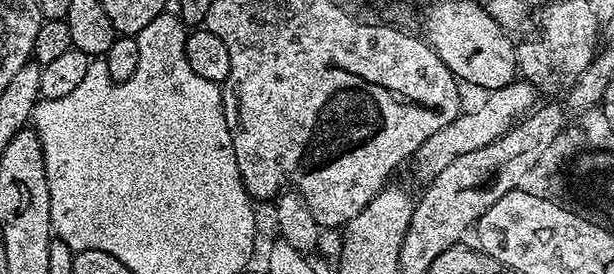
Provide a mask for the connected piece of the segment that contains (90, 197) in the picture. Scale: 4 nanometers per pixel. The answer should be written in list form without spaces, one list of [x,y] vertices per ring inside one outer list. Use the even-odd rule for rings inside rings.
[[[168,17],[156,19],[155,21],[151,21],[151,25],[147,25],[147,29],[141,31],[139,36],[139,50],[137,53],[137,68],[133,76],[127,81],[123,81],[122,83],[114,81],[109,75],[109,70],[107,69],[104,58],[97,57],[90,62],[89,68],[87,69],[87,77],[83,77],[83,82],[71,93],[67,93],[67,97],[41,99],[37,104],[37,108],[33,111],[31,127],[32,130],[37,132],[37,136],[41,142],[43,157],[45,158],[45,168],[47,169],[47,185],[49,186],[49,200],[51,201],[51,209],[49,210],[51,213],[51,231],[56,238],[64,241],[74,253],[86,251],[87,249],[99,249],[103,253],[111,253],[111,257],[119,257],[121,255],[245,255],[245,239],[251,239],[252,247],[256,248],[258,246],[259,231],[257,230],[257,215],[253,212],[255,203],[254,200],[249,198],[247,189],[241,180],[239,165],[235,157],[235,149],[233,148],[233,134],[229,131],[229,119],[226,116],[225,106],[221,100],[221,87],[192,72],[188,61],[183,57],[185,54],[185,40],[181,37],[177,39],[178,20],[176,18],[173,19],[168,19]]]

